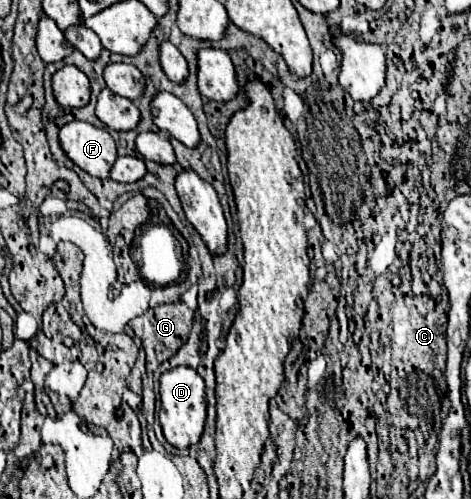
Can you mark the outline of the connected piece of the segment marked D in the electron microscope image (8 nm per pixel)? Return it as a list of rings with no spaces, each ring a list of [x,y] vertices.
[[[174,367],[160,377],[160,403],[162,403],[160,425],[166,441],[176,449],[186,449],[200,441],[206,423],[204,389],[206,389],[204,379],[190,367]]]

